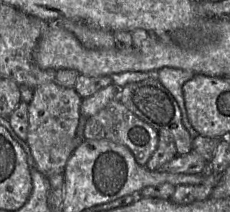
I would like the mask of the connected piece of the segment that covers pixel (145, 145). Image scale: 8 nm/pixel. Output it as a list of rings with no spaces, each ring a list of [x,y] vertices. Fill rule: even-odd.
[[[115,99],[87,119],[83,136],[85,140],[105,139],[127,147],[144,167],[158,144],[158,130]]]

